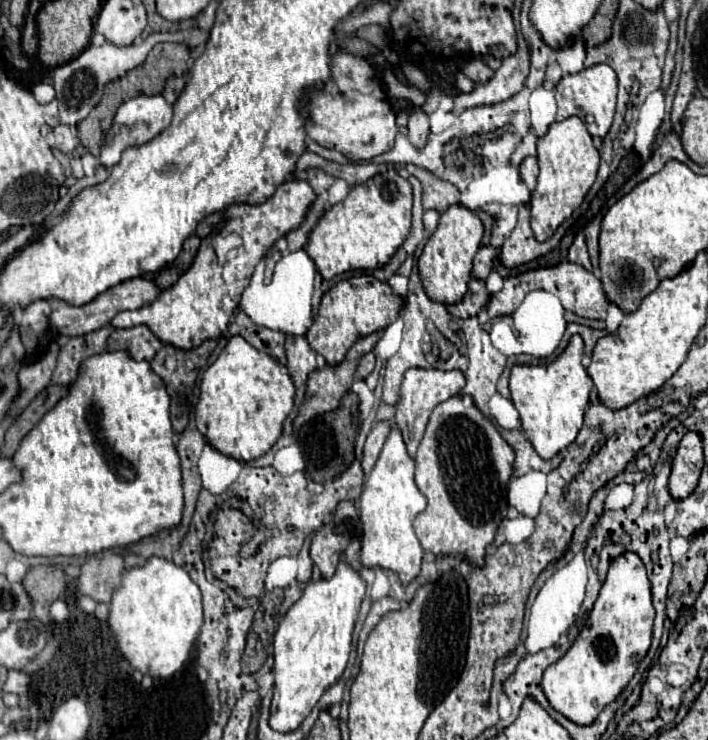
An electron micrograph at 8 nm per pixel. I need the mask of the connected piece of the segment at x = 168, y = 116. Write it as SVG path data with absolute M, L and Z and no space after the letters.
M138 96L130 102L124 102L114 118L114 126L110 128L110 134L106 136L102 148L100 148L100 160L106 166L114 166L120 162L120 156L130 146L142 146L148 144L152 138L156 138L162 130L166 130L172 122L172 108L166 104L164 96Z

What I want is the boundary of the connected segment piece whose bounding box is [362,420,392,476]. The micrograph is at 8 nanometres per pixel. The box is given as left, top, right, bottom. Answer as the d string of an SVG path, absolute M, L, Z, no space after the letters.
M382 420L382 422L376 422L372 432L368 434L368 440L366 440L366 446L364 446L364 462L362 462L366 476L374 468L374 464L376 464L380 452L382 452L382 446L384 446L388 434L390 434L390 428L392 428L392 424L388 420Z

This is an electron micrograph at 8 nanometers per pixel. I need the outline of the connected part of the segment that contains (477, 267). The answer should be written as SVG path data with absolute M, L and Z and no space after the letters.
M492 244L482 246L482 248L478 250L478 254L476 254L476 258L474 258L472 274L474 274L476 278L486 280L488 274L490 274L490 270L492 270L492 266L494 266L494 258L496 258L496 256L498 256L498 248L496 248L496 246L492 246Z

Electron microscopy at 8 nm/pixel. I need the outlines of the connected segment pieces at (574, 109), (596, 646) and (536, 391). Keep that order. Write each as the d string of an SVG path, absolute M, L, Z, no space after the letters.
M596 64L592 68L582 70L580 74L578 72L568 74L556 86L556 102L558 102L556 120L566 120L570 116L582 116L586 130L592 136L604 138L614 120L616 92L618 92L618 78L616 78L616 72L608 64Z
M620 554L608 570L608 578L580 636L542 678L542 690L550 706L576 724L592 724L604 706L614 702L636 674L638 662L646 656L652 642L652 624L654 606L646 568L638 554Z
M576 334L570 338L568 348L546 366L514 366L510 374L510 394L516 410L520 412L522 428L532 442L534 450L544 458L554 458L562 448L570 446L582 424L590 404L590 392L594 384L582 366L584 340Z

